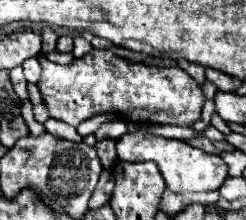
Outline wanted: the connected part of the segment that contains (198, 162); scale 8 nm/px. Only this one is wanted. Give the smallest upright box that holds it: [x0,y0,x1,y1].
[117,133,227,193]

